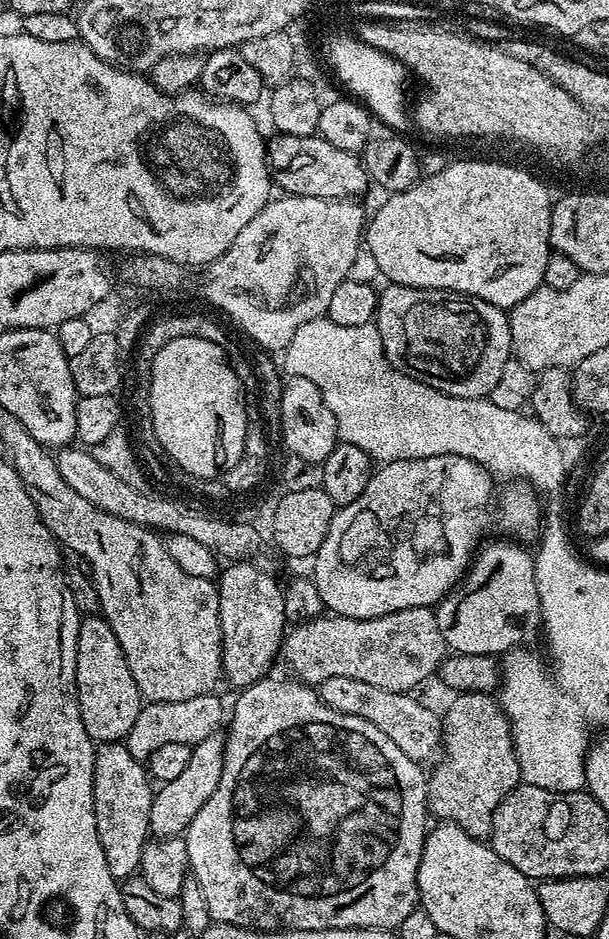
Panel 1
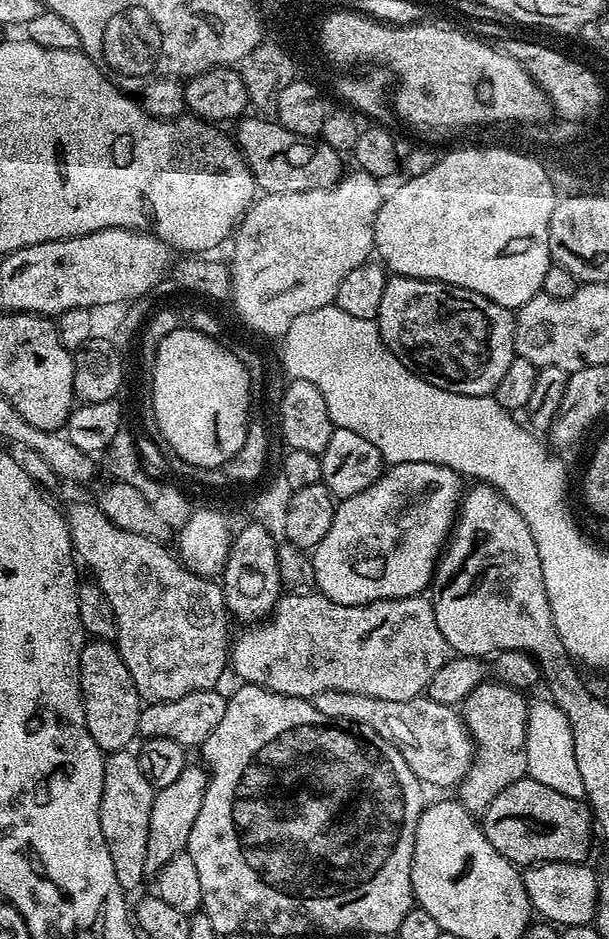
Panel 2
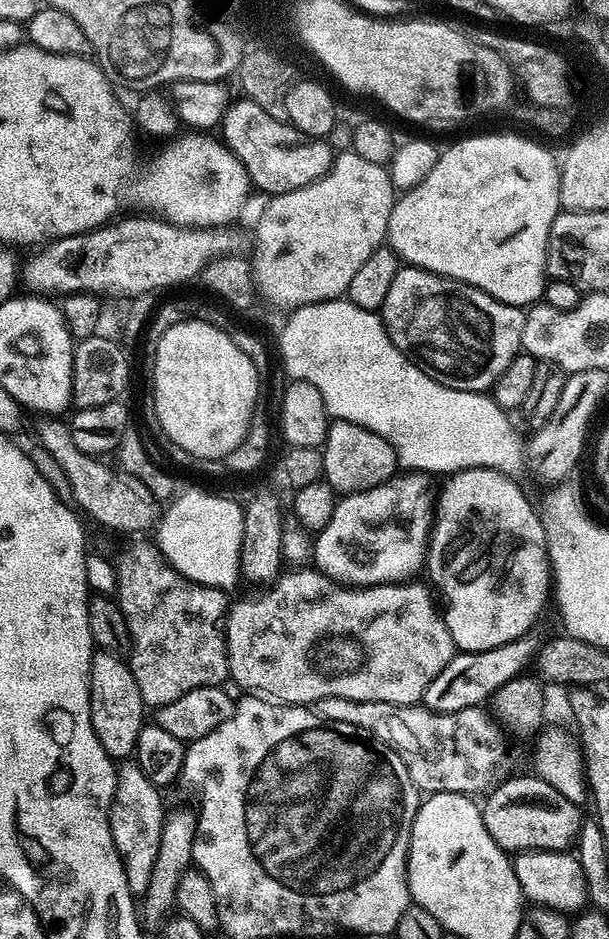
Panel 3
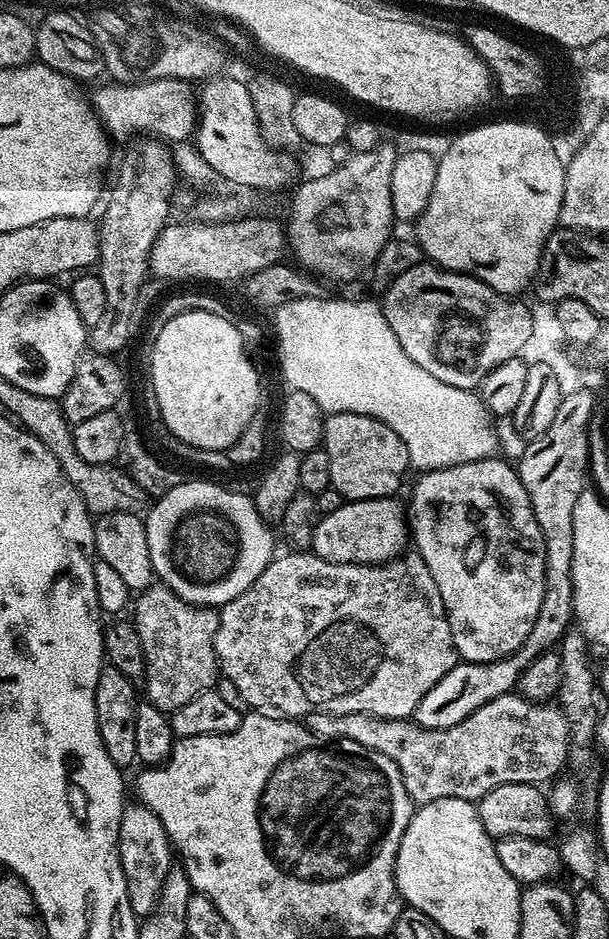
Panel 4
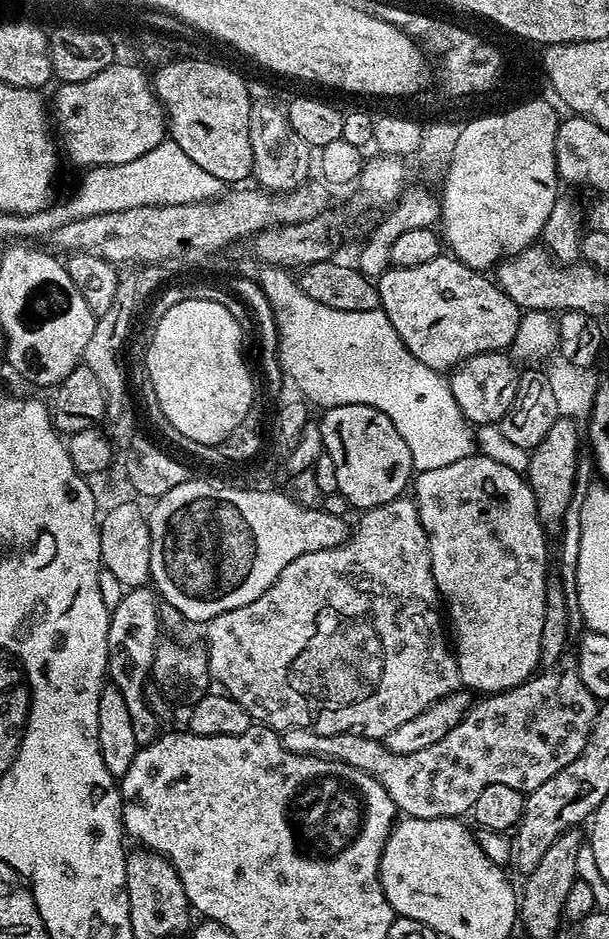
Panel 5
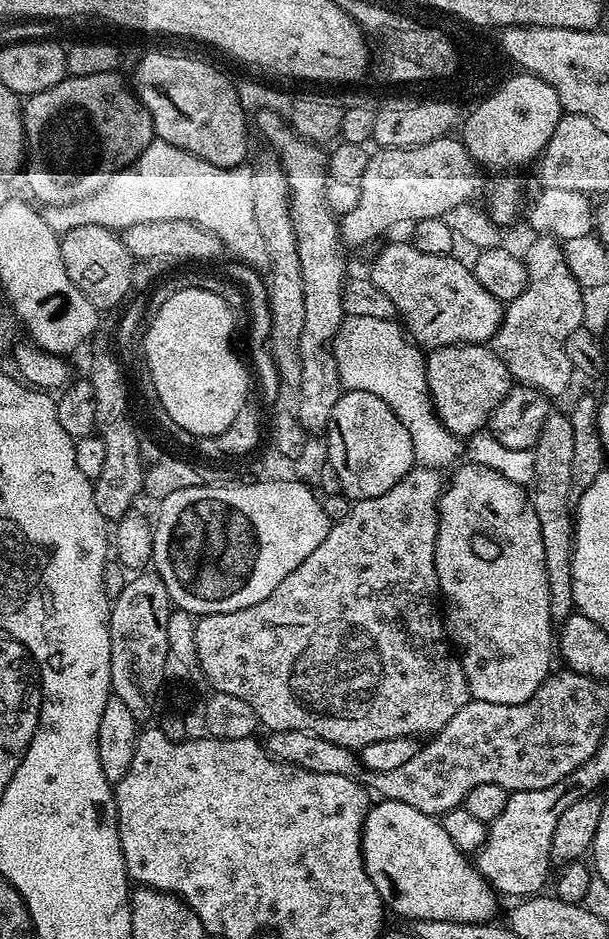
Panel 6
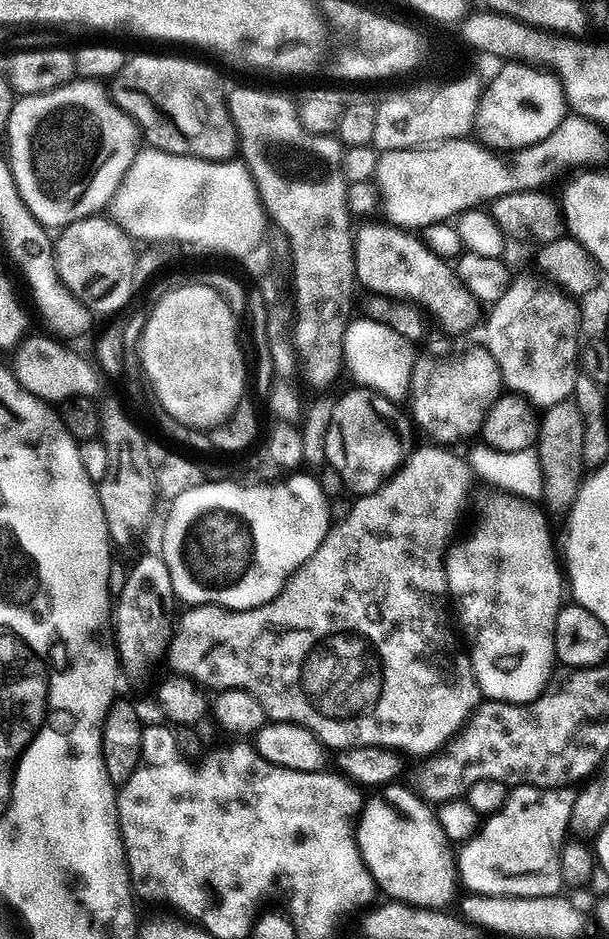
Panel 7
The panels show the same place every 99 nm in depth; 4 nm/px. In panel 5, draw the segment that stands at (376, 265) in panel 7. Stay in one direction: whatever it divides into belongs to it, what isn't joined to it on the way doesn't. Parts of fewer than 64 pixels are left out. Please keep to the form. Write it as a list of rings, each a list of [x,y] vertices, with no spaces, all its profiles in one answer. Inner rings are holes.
[[[448,254],[434,258],[423,266],[394,268],[389,266],[375,281],[380,295],[380,311],[390,318],[390,326],[398,330],[398,338],[435,372],[444,374],[478,354],[504,352],[511,349],[522,309],[500,289],[495,279],[488,280],[483,271],[466,266]],[[468,338],[468,348],[466,348]],[[488,342],[478,350],[474,344]]]

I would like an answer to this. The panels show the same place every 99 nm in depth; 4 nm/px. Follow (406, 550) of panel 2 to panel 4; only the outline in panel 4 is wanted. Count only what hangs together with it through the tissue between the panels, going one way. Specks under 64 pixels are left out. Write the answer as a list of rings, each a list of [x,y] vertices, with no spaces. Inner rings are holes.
[[[387,496],[341,503],[338,510],[315,521],[311,551],[330,564],[378,565],[397,559],[410,544],[410,520],[398,501]]]

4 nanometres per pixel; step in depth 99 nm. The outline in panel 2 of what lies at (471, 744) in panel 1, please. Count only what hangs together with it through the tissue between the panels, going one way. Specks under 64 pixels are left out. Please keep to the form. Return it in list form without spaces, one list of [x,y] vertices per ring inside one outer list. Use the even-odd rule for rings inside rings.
[[[481,682],[462,701],[464,725],[472,736],[474,755],[468,773],[458,785],[458,799],[468,812],[482,814],[494,798],[514,782],[528,776],[526,762],[526,730],[528,705],[525,693],[501,682]]]

